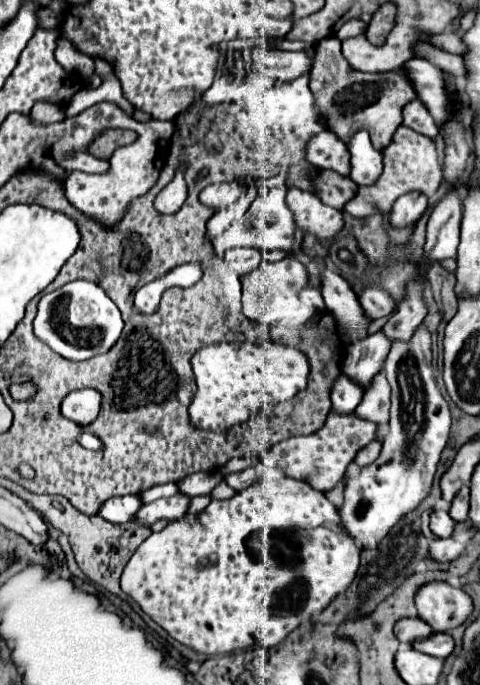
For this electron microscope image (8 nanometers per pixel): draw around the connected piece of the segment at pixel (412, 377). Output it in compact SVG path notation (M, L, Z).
M417 327L415 335L407 343L395 341L391 345L391 351L385 359L385 375L393 389L391 393L391 421L389 421L389 435L383 441L381 455L367 467L361 467L359 475L349 475L345 481L345 499L339 507L339 517L343 523L343 529L351 535L351 539L361 549L377 549L379 543L385 539L385 535L399 523L399 519L419 507L419 503L429 495L433 477L437 473L437 463L441 457L441 451L445 449L449 441L449 427L451 427L451 415L449 405L439 393L439 387L435 383L433 365L431 365L431 335L425 327Z

